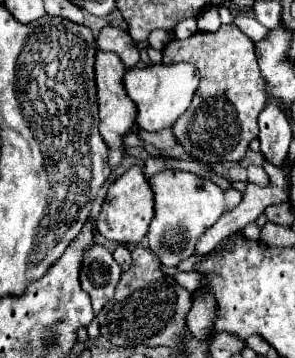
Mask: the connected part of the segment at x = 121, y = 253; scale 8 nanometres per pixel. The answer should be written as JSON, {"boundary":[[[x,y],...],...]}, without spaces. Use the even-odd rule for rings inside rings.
{"boundary":[[[119,245],[115,251],[113,251],[113,259],[119,263],[119,267],[123,271],[127,271],[131,267],[131,251],[125,247],[125,245]]]}

